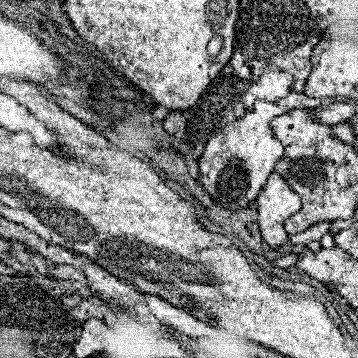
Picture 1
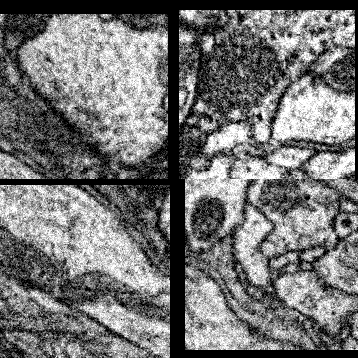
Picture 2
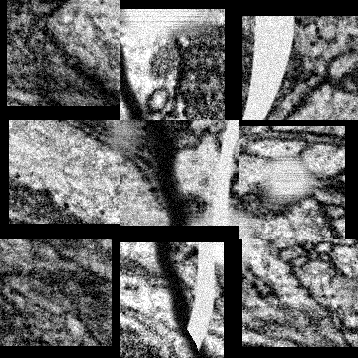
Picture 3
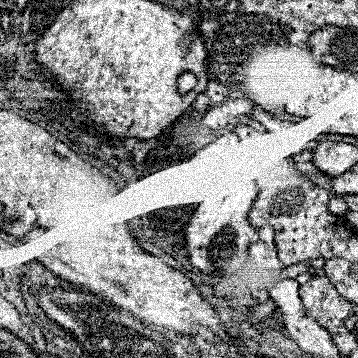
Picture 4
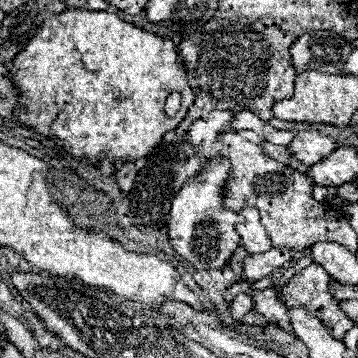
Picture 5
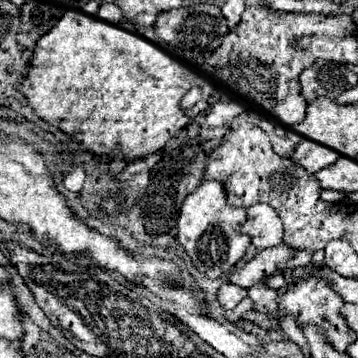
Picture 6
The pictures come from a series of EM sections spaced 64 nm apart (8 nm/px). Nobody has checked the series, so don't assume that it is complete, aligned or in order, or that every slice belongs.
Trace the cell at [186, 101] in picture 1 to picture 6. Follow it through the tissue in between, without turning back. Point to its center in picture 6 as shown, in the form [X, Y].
[110, 75]

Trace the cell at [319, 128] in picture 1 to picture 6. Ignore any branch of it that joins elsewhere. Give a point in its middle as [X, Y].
[245, 159]

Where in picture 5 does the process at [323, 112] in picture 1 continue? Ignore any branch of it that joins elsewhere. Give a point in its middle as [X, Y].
[243, 120]

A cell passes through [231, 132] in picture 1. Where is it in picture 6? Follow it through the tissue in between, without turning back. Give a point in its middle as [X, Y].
[208, 232]

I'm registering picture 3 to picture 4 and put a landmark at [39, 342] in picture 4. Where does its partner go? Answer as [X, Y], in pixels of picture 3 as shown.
[22, 313]

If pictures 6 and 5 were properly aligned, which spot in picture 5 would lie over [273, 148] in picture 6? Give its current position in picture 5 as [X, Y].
[254, 153]

